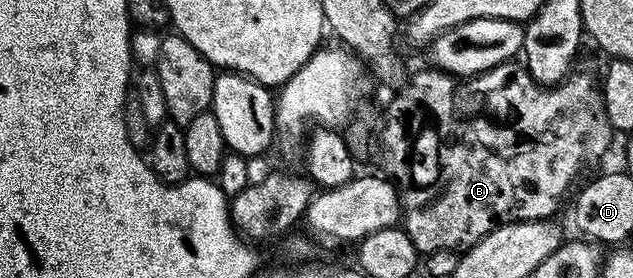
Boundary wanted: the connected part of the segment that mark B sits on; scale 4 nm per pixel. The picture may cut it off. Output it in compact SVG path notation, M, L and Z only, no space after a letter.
M520 61L500 63L479 75L469 75L467 78L437 69L429 70L418 72L413 79L411 76L397 90L401 91L393 97L392 104L388 107L388 116L384 119L384 132L380 135L381 168L379 167L379 170L396 184L396 190L400 193L402 226L410 237L410 241L416 246L416 250L421 253L429 253L434 250L452 250L463 253L478 241L482 241L482 237L486 237L486 233L507 223L521 223L531 219L552 219L555 211L560 207L560 202L564 199L564 194L568 190L570 190L569 192L573 190L572 182L575 181L584 159L588 163L598 162L607 153L608 146L611 145L612 138L614 138L597 80L595 78L592 80L584 71L578 72L579 70L577 70L555 85L545 85L537 83L535 77Z

